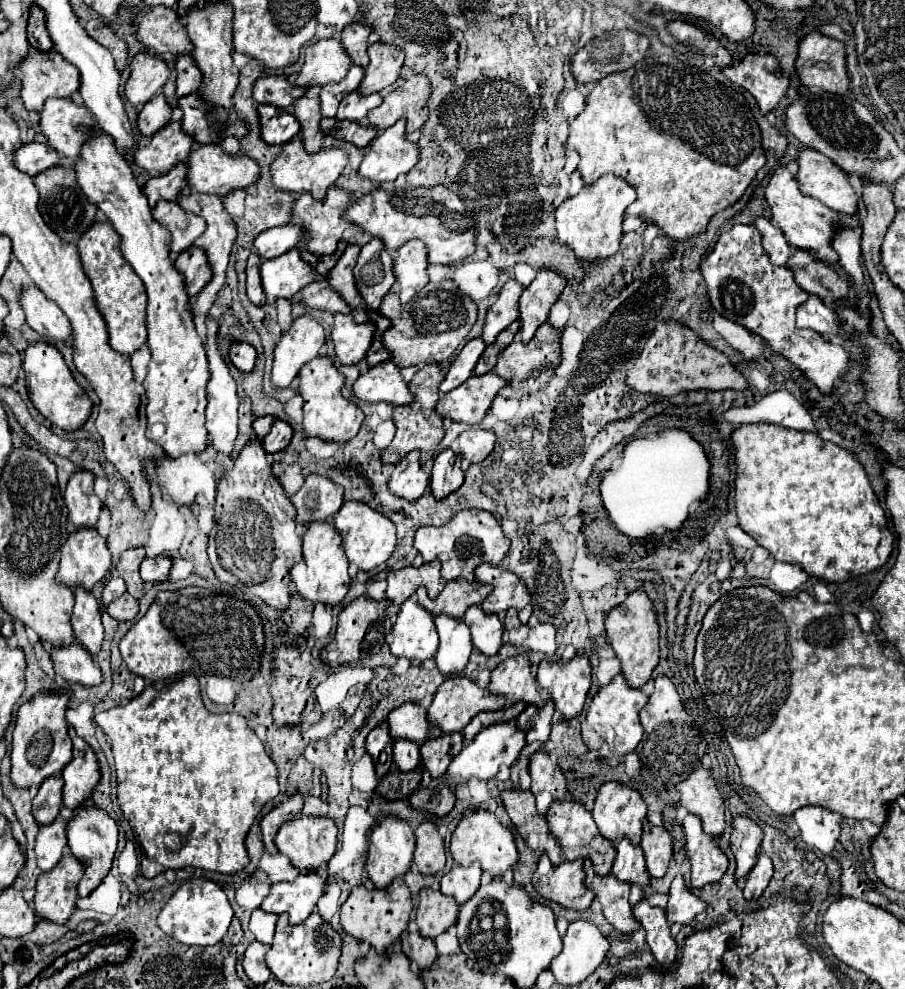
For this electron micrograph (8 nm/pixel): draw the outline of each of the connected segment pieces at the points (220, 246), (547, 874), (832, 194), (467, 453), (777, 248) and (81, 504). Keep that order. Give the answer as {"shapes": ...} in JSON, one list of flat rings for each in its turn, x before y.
{"shapes":[[[192,190,186,198,178,198,178,204,180,204,184,210,188,210,188,212,192,212,192,214,196,214,196,216,200,216,200,218,206,220,206,230,204,230,204,234,194,242,194,246,198,246,198,248,202,248,202,250,206,252,206,258,208,258,208,264,210,264,210,270,212,270,212,280,200,290,200,294,196,296,196,300,190,302,190,312,192,312,192,316,198,316,198,314,200,314,200,316,206,316,206,314,210,312,216,296,218,296,218,290,220,290,220,288,224,286,224,282,226,282,228,254,230,254,230,248,234,246,236,226,234,226,234,220,224,212,222,200,220,200,218,196,198,194,196,190]],[[546,856,540,858,538,868,534,872,534,888,546,902,556,902,566,910,584,912,590,908,594,894,582,886,582,860,562,862,560,866,552,866]],[[802,148,798,152,796,182,804,196,816,198,840,214,854,214,858,210,858,194,846,174,818,150]],[[470,428,458,436,458,452,462,456,464,466,470,464,480,464,484,458,490,456,494,450,496,436,490,430,480,430,480,428]],[[762,216,754,218,754,226,762,234,762,248,766,250,770,262,776,266,784,266,792,254,792,248,786,242,782,230,776,228,774,224,770,224,770,220,766,220]],[[88,470,76,472,64,492,64,502,68,506,68,522,74,528,94,528,102,510,102,502,92,490,94,476]]]}

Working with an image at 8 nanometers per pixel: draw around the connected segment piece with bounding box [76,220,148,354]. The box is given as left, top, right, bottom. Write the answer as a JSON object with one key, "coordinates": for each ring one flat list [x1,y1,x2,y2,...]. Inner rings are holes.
{"coordinates":[[94,222,78,240,82,268,92,284,96,308,102,312,110,336,110,346,120,354,132,354,146,344,146,292,142,280,120,252,120,236,110,222]]}

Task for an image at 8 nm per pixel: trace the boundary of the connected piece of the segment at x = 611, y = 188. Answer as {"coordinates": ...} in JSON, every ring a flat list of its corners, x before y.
{"coordinates":[[602,176,596,184,584,186,576,196,562,202,556,210,556,232,560,244,574,250,578,260,608,260,618,252,618,244,622,238,622,220,624,210,636,198,634,188,616,176]]}

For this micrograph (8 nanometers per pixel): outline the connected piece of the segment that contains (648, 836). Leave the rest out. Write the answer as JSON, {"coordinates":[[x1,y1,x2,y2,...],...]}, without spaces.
{"coordinates":[[644,820,644,832,640,842,644,856,646,856,646,868,652,878,662,878,668,870,668,862,672,858,672,838,664,830,664,826,654,826,648,820]]}

